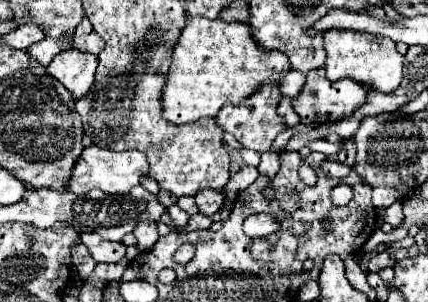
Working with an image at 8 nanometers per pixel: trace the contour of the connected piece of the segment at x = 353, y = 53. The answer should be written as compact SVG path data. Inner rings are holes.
M333 28L323 33L323 41L327 51L325 71L329 81L351 77L355 81L365 81L365 85L375 85L375 89L383 93L391 93L401 85L405 57L397 51L396 43L391 39L351 29Z

